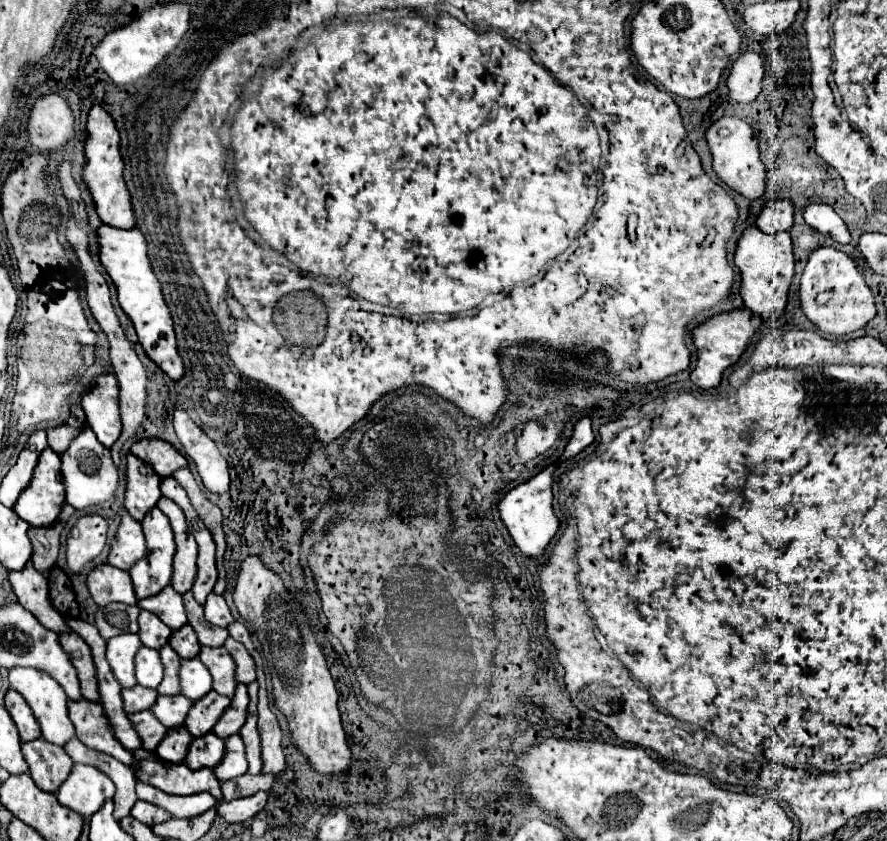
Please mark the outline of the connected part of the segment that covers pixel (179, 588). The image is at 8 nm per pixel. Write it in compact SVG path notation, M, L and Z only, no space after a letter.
M162 496L156 502L156 508L162 510L172 526L174 542L176 542L176 554L174 554L174 572L172 572L172 588L180 594L188 592L194 584L196 574L196 542L194 536L188 530L188 522L180 510L178 504L170 502L166 496Z

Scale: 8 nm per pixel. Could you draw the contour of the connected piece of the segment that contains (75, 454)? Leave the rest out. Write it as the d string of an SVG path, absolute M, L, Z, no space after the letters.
M84 426L78 438L74 438L70 446L62 452L60 460L62 460L62 468L60 468L62 482L66 488L66 502L76 510L84 510L86 506L100 504L114 494L118 486L118 470L110 458L110 450L96 440L92 428Z

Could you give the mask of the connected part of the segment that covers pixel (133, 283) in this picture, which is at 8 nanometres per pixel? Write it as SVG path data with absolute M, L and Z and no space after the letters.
M100 226L98 228L98 256L100 256L100 264L104 266L106 274L112 278L116 286L118 304L124 310L124 314L132 320L146 356L154 360L156 366L164 374L168 374L172 380L180 380L184 374L184 364L176 350L176 336L174 336L170 310L162 298L160 282L156 280L148 254L146 254L144 236L136 228L118 230L112 226Z

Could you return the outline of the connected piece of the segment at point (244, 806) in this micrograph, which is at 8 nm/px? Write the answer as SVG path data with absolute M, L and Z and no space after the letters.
M258 792L258 794L248 796L248 798L240 798L240 800L232 800L232 802L220 802L216 806L216 812L218 812L218 816L222 816L230 824L242 824L242 822L254 818L264 808L266 800L268 800L268 794Z

